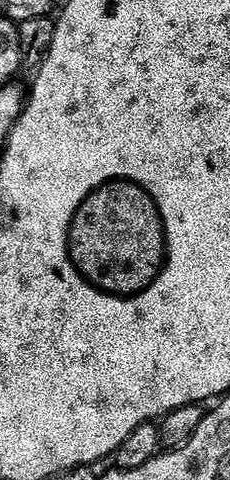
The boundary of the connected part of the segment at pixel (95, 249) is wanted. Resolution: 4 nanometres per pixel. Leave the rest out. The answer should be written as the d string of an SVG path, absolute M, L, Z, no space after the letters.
M107 182L82 202L68 234L71 261L104 293L134 297L156 281L166 259L163 221L151 194L134 182Z

